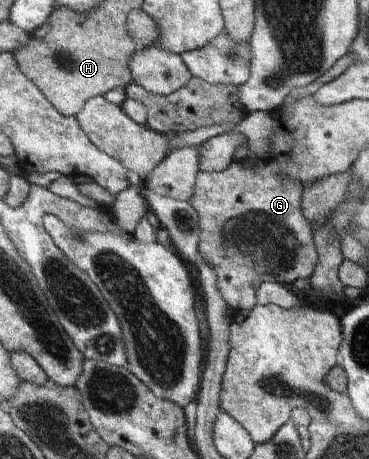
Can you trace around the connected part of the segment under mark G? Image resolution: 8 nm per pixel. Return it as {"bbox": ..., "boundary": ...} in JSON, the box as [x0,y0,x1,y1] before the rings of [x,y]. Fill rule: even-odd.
{"bbox":[187,161,319,309],"boundary":[[[232,161],[223,171],[196,173],[193,195],[187,200],[199,217],[199,252],[217,276],[217,287],[230,308],[251,309],[257,304],[256,289],[263,282],[290,284],[298,278],[309,279],[319,256],[313,241],[313,230],[301,211],[303,186],[288,179],[275,162],[267,161],[246,167]]]}

